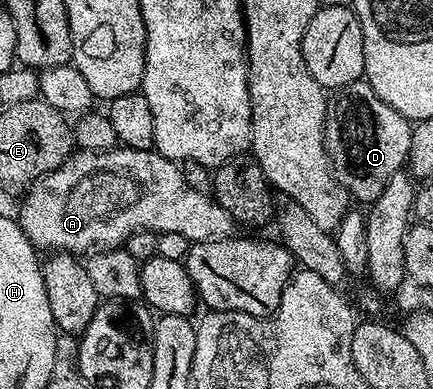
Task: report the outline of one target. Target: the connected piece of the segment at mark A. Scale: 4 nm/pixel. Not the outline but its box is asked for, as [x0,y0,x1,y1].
[18,145,234,257]

